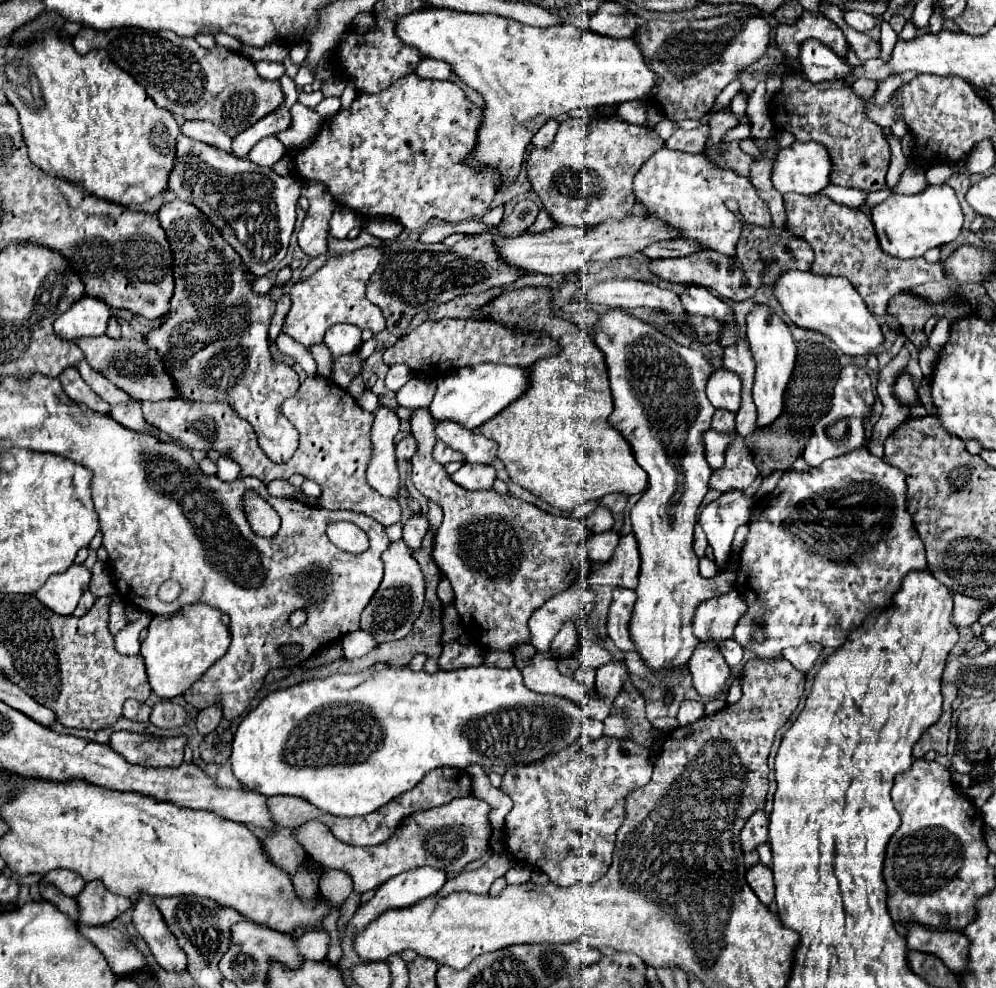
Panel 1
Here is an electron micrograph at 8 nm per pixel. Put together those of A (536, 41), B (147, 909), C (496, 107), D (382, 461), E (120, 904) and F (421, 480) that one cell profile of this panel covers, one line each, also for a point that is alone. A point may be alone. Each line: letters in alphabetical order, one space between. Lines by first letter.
A C
B
D
E
F

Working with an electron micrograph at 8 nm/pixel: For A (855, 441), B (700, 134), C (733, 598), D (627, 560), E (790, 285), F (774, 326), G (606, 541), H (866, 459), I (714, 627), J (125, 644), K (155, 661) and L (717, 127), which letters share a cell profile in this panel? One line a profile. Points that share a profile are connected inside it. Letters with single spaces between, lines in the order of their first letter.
A
B
C I
D
E
F
G
H
J
K
L

